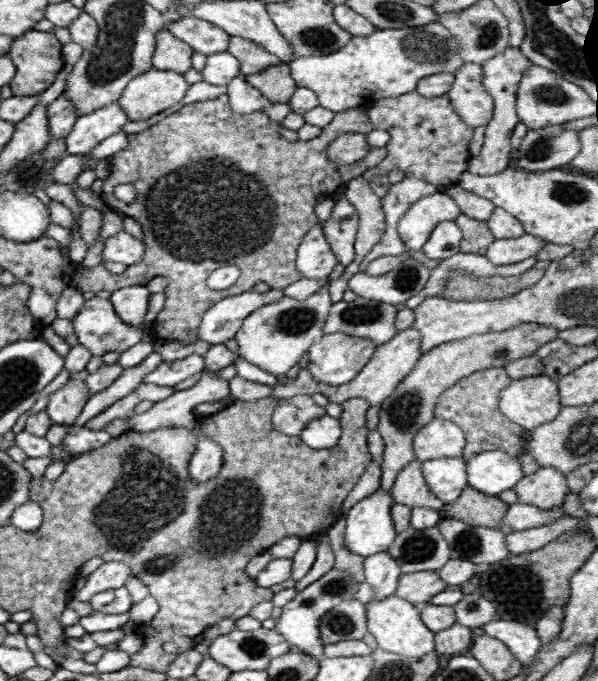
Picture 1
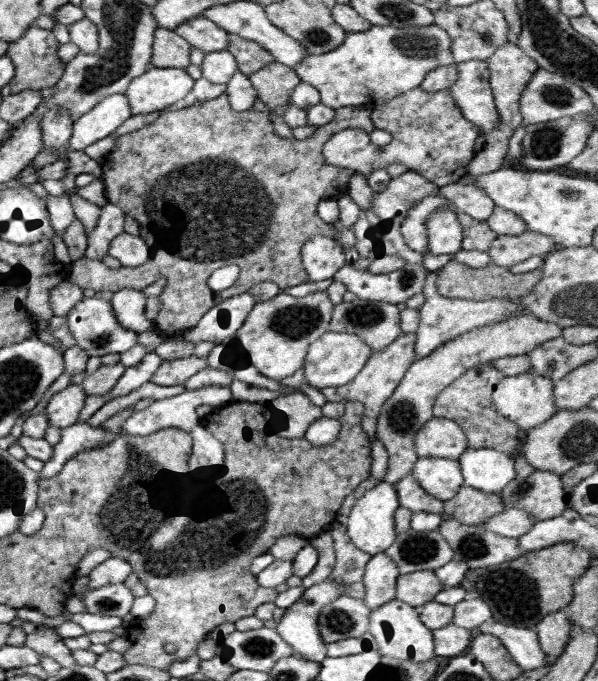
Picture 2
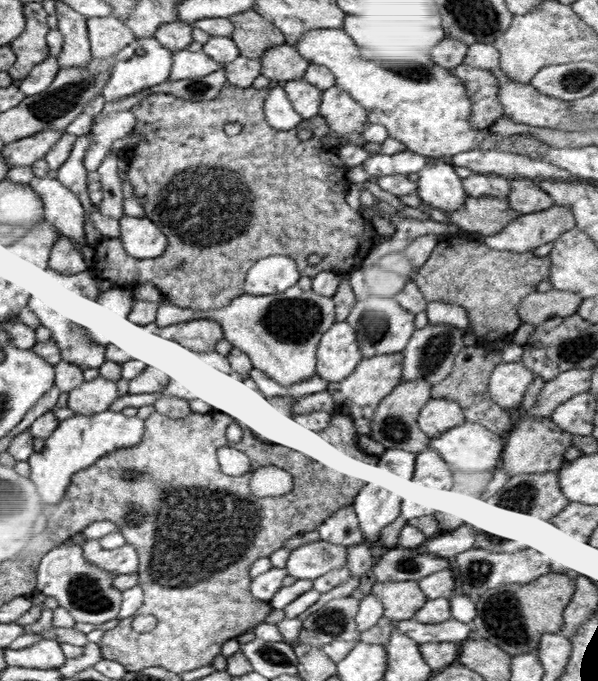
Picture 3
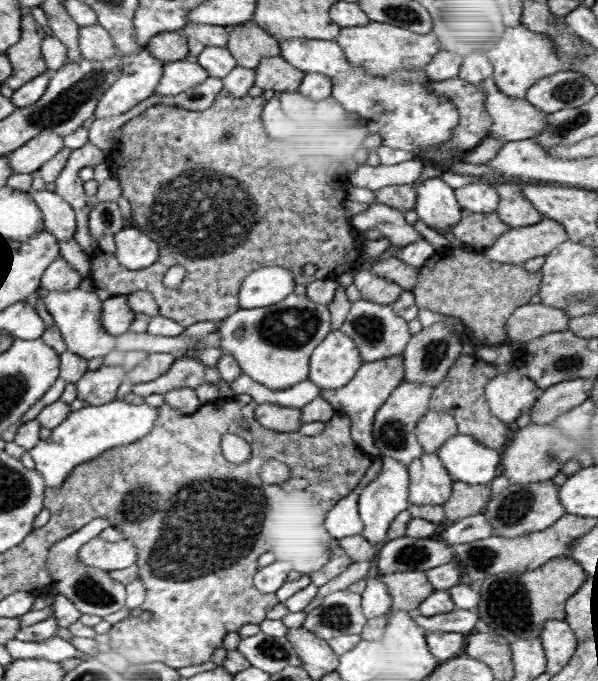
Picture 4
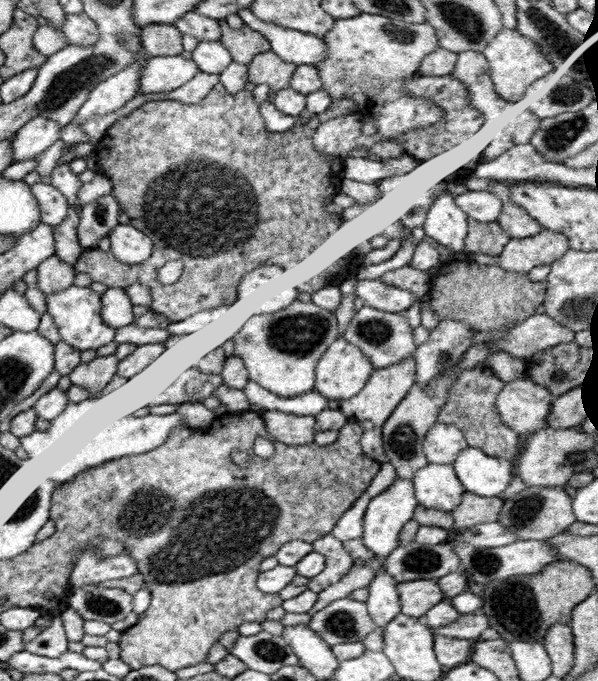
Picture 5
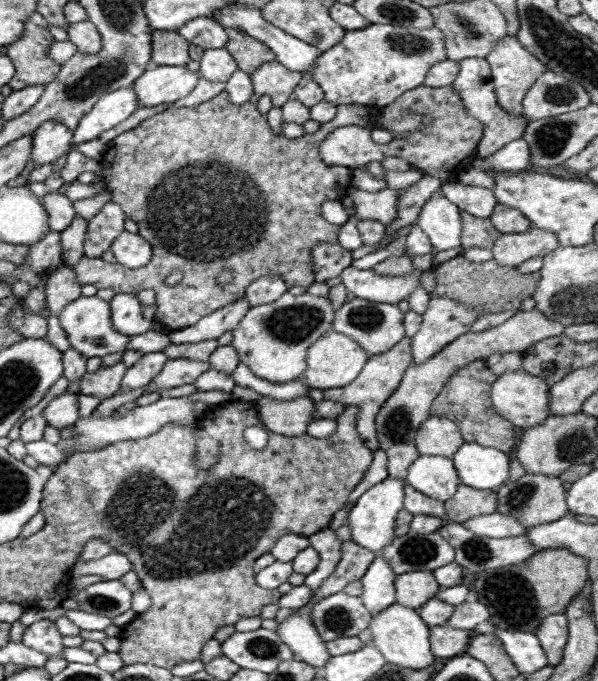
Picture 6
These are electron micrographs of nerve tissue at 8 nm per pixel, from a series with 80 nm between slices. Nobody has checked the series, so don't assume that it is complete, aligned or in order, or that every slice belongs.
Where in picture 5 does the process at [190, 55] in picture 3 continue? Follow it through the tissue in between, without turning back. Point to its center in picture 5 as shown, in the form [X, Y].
[166, 74]

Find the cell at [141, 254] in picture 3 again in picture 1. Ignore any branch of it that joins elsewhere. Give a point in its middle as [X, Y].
[124, 248]

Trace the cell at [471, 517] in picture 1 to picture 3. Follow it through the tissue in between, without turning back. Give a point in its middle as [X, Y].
[468, 487]

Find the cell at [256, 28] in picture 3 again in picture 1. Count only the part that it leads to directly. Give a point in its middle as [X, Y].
[254, 58]

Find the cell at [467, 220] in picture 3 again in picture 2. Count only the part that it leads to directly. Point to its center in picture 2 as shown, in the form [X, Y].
[477, 236]

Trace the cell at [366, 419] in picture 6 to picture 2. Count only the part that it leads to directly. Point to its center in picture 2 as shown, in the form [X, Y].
[379, 379]

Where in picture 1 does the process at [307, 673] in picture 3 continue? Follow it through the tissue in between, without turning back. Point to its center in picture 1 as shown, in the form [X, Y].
[299, 625]

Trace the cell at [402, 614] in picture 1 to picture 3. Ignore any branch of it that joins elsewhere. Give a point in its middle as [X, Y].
[407, 671]

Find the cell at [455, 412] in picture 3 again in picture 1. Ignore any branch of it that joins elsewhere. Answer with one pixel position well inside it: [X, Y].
[440, 439]

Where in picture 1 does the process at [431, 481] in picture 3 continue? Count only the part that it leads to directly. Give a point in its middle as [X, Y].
[447, 479]

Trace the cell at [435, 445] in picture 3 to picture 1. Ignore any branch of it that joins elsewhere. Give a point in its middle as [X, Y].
[496, 472]

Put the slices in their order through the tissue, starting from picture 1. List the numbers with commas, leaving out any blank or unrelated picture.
1, 2, 6, 5, 4, 3

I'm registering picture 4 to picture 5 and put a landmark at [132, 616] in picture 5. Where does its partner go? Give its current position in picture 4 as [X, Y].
[128, 611]

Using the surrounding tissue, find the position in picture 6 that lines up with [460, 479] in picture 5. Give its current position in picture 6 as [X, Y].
[452, 470]

